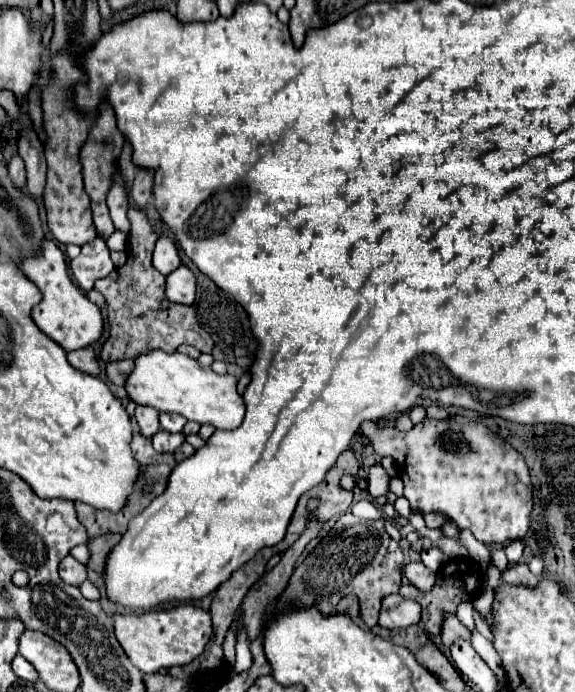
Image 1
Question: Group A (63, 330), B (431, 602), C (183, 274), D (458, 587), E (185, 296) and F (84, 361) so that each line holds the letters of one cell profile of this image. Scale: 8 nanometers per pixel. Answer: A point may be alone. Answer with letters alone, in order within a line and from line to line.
A
B D
C E
F

